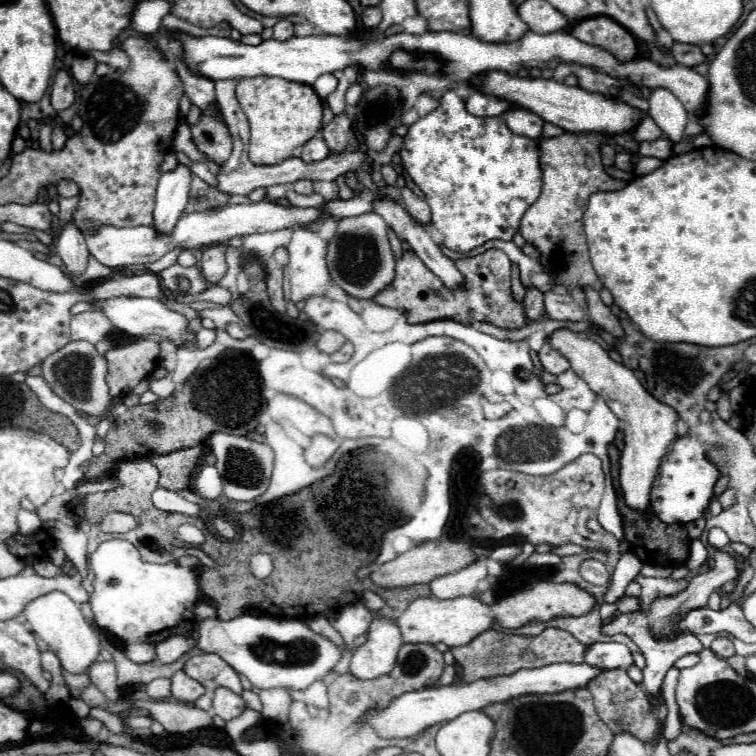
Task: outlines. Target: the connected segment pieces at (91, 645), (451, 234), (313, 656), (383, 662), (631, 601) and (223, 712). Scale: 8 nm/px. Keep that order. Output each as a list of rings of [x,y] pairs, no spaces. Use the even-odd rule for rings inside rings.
[[[49,592],[49,594],[39,596],[39,598],[31,600],[31,604],[27,604],[27,608],[23,608],[23,616],[25,616],[27,628],[35,636],[39,636],[49,646],[51,652],[55,652],[55,656],[61,660],[61,666],[67,672],[73,672],[73,674],[87,672],[87,668],[97,660],[99,636],[85,622],[79,604],[75,604],[67,594]]]
[[[453,90],[441,96],[437,110],[427,114],[409,126],[405,144],[401,148],[401,160],[407,174],[425,194],[425,202],[433,212],[433,226],[443,234],[443,244],[457,252],[469,252],[487,240],[501,238],[511,240],[519,230],[519,222],[527,208],[541,194],[541,168],[537,142],[519,134],[513,134],[501,118],[479,118],[467,112],[465,100]]]
[[[241,614],[231,620],[207,618],[199,622],[198,630],[197,647],[203,652],[219,654],[231,668],[247,676],[255,688],[303,690],[329,676],[341,658],[339,646],[295,618],[253,614]]]
[[[375,614],[369,626],[367,642],[359,646],[351,656],[349,672],[361,680],[385,676],[387,672],[391,672],[391,668],[395,668],[397,652],[401,646],[403,640],[397,624]]]
[[[623,596],[623,598],[619,598],[619,602],[617,602],[617,608],[619,608],[619,612],[637,612],[637,610],[641,610],[639,608],[639,600],[637,598],[629,598],[629,596]]]
[[[217,688],[215,698],[213,698],[213,714],[221,716],[223,720],[237,718],[245,710],[245,704],[241,696],[231,692],[229,688]]]

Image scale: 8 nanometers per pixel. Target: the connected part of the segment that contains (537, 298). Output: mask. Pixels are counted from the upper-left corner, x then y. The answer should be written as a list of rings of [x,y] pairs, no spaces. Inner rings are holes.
[[[527,288],[523,304],[525,304],[527,318],[537,320],[543,314],[543,292],[539,292],[537,288]]]

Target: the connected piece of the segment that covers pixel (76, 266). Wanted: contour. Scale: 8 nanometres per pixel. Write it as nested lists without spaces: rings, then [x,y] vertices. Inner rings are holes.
[[[65,222],[55,238],[55,254],[65,262],[71,274],[83,274],[87,268],[89,250],[83,232],[73,224]]]

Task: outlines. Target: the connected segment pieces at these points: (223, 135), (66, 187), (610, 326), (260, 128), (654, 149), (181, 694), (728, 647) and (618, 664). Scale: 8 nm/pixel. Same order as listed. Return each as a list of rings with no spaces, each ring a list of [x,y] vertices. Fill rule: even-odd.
[[[201,114],[199,122],[191,128],[191,132],[197,148],[203,154],[207,154],[211,160],[223,164],[231,156],[233,140],[221,114],[215,114],[215,116]]]
[[[61,180],[57,184],[57,192],[63,198],[71,198],[71,196],[77,196],[79,194],[79,186],[75,182],[71,182],[71,180]]]
[[[585,288],[585,298],[587,298],[587,306],[589,306],[589,318],[591,322],[595,322],[597,326],[601,326],[603,330],[611,332],[615,338],[623,336],[623,328],[619,324],[619,318],[609,310],[609,306],[605,306],[599,298],[599,292],[593,288]]]
[[[269,76],[243,78],[237,84],[237,100],[251,126],[249,160],[253,164],[277,164],[279,160],[287,160],[295,148],[321,132],[323,104],[307,84]]]
[[[657,138],[653,142],[641,142],[639,144],[639,154],[641,156],[655,156],[655,158],[667,160],[671,156],[671,140]]]
[[[179,670],[171,680],[173,680],[171,694],[181,702],[195,702],[205,692],[205,688],[197,680],[189,678],[183,670]]]
[[[725,636],[715,638],[713,644],[711,644],[711,650],[713,650],[717,656],[721,656],[721,658],[731,658],[731,656],[735,654],[735,648],[733,648],[731,640],[725,638]]]
[[[597,642],[589,646],[585,654],[585,662],[591,666],[597,666],[601,670],[613,670],[613,668],[631,668],[633,656],[625,644],[617,642]]]

